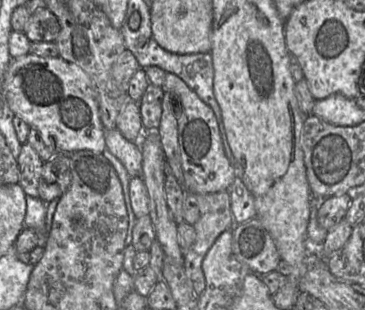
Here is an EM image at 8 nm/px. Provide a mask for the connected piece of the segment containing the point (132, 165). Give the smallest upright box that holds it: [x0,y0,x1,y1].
[104,129,143,180]

